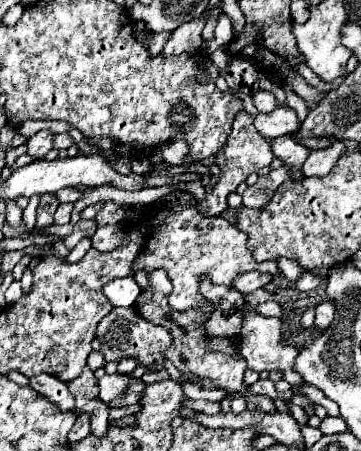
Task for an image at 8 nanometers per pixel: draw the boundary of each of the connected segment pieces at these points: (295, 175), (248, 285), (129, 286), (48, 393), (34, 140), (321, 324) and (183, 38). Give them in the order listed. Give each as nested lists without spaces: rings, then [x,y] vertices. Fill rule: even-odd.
[[[288,135],[284,137],[276,137],[272,143],[272,151],[278,159],[284,161],[284,167],[288,169],[288,181],[300,181],[302,177],[302,163],[306,161],[310,149],[296,143],[294,139],[290,139]]]
[[[250,271],[250,273],[244,273],[242,277],[238,277],[238,281],[234,281],[234,289],[238,289],[242,295],[248,295],[260,287],[270,285],[270,281],[272,281],[272,275]]]
[[[132,275],[110,279],[110,281],[102,287],[102,291],[104,291],[104,295],[108,297],[108,301],[110,301],[114,307],[132,307],[134,301],[136,301],[136,297],[142,293]]]
[[[38,375],[38,377],[30,377],[30,387],[40,393],[42,397],[50,399],[62,413],[74,411],[74,397],[68,391],[64,381],[58,381],[56,377],[50,375]]]
[[[40,131],[40,133],[32,135],[26,141],[28,155],[34,159],[44,159],[44,155],[52,149],[52,137],[54,137],[54,133],[50,133],[50,131]]]
[[[330,301],[316,305],[316,327],[318,329],[328,329],[332,319],[334,319],[334,305]]]
[[[218,3],[216,7],[210,7],[202,17],[190,21],[190,23],[184,23],[180,29],[174,29],[170,39],[166,41],[164,45],[164,51],[166,55],[178,55],[178,53],[200,53],[202,47],[200,47],[200,39],[194,39],[194,35],[200,35],[206,21],[220,15],[222,13],[222,3]]]

